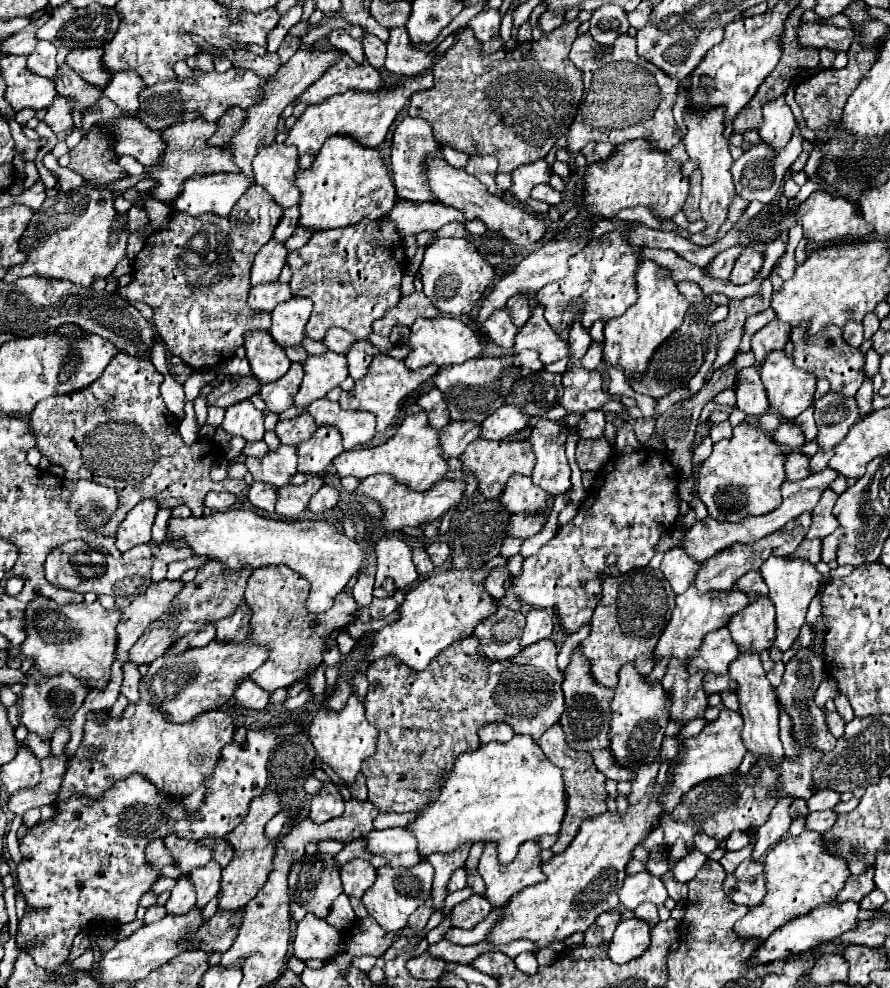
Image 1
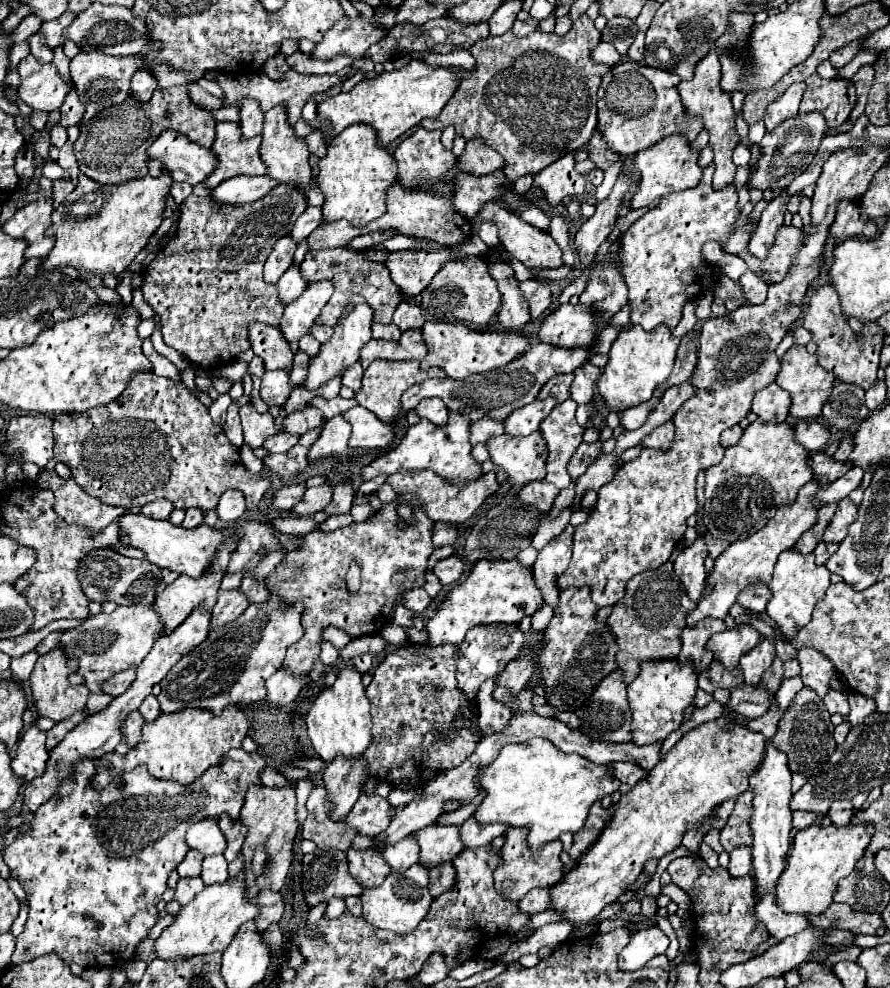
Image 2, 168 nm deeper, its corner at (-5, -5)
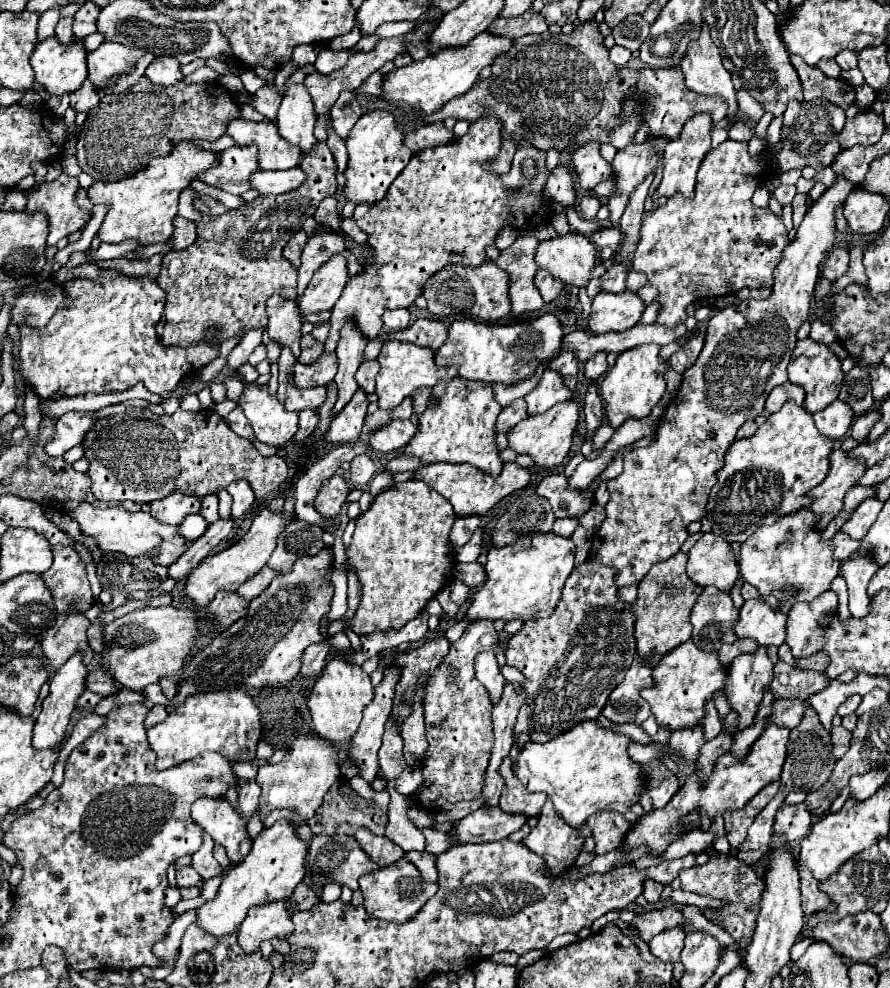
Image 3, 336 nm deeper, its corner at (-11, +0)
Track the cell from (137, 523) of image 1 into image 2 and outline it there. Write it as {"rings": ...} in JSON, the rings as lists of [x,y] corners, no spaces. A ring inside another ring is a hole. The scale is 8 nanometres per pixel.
{"rings":[[[153,500],[153,504],[145,504],[145,508],[141,508],[141,514],[147,518],[167,520],[171,510],[173,510],[173,504],[169,500]]]}

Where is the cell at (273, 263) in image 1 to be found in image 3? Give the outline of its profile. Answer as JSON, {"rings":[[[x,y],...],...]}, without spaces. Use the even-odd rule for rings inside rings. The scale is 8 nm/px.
{"rings":[[[299,231],[299,233],[295,233],[293,239],[285,245],[283,257],[285,257],[287,261],[291,261],[293,267],[299,267],[299,263],[301,263],[299,257],[301,257],[301,251],[303,251],[305,243],[307,243],[307,235],[305,235],[305,231]]]}

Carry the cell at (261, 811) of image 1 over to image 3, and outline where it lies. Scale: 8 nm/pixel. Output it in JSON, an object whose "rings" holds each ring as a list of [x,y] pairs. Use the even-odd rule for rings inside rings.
{"rings":[[[315,733],[299,735],[287,749],[287,755],[277,765],[263,765],[255,777],[259,787],[263,789],[259,799],[259,813],[265,819],[273,809],[289,809],[299,813],[305,821],[313,817],[315,809],[319,809],[323,795],[329,787],[339,779],[339,761],[337,761],[337,747],[319,739]]]}

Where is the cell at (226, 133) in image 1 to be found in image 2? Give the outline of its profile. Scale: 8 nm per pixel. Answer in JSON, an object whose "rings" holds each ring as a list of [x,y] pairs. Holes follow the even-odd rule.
{"rings":[[[243,100],[239,128],[241,128],[241,136],[245,140],[261,134],[261,128],[263,128],[263,112],[259,110],[257,100]]]}

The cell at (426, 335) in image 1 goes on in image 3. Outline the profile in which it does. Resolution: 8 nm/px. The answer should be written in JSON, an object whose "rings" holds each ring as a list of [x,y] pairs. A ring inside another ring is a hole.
{"rings":[[[545,313],[537,319],[519,325],[491,325],[481,321],[455,321],[449,329],[447,341],[435,355],[437,365],[457,365],[463,379],[479,379],[487,383],[513,385],[529,379],[535,367],[543,361],[553,361],[559,343],[563,341],[563,327],[553,313]]]}

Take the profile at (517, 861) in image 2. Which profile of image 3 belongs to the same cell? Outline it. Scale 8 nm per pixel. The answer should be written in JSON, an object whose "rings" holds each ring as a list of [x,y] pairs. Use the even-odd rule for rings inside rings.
{"rings":[[[547,799],[539,813],[537,827],[531,829],[523,843],[533,853],[541,855],[553,873],[559,873],[575,861],[585,839],[579,837],[575,827],[563,823],[563,817],[555,811],[551,799]]]}

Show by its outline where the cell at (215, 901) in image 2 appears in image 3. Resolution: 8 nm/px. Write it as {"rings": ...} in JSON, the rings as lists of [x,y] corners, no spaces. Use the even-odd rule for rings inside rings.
{"rings":[[[279,819],[273,827],[263,829],[253,839],[253,849],[245,857],[245,861],[239,867],[233,867],[225,875],[217,899],[207,901],[203,907],[197,909],[197,923],[215,937],[229,935],[247,917],[247,911],[253,905],[289,899],[307,873],[303,865],[307,851],[309,851],[309,843],[297,835],[289,819]]]}

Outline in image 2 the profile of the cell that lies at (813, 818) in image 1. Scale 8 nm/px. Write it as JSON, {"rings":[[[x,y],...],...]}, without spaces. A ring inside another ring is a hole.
{"rings":[[[835,800],[827,812],[833,826],[847,826],[853,816],[853,804],[849,800]]]}

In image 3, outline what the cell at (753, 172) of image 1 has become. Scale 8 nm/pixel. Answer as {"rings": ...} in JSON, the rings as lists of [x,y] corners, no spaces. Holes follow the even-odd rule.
{"rings":[[[813,99],[813,101],[789,101],[785,115],[783,115],[783,133],[789,135],[783,143],[783,149],[775,157],[775,169],[789,171],[789,169],[803,169],[811,165],[817,171],[823,171],[829,167],[839,153],[839,143],[837,135],[841,127],[845,125],[845,111],[841,107],[835,107],[827,99]],[[803,131],[815,131],[815,133],[803,133]]]}

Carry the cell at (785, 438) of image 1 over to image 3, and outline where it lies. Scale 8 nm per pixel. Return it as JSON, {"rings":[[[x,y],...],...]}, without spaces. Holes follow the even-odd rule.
{"rings":[[[835,401],[835,403],[827,405],[823,411],[813,415],[813,421],[815,421],[817,429],[833,441],[839,441],[839,439],[845,437],[853,419],[855,419],[855,413],[843,401]]]}

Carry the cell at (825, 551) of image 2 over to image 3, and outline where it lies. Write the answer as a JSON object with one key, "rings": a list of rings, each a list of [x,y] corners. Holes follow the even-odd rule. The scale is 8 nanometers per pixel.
{"rings":[[[837,533],[831,541],[835,545],[835,557],[841,559],[841,561],[847,559],[849,555],[853,555],[861,547],[861,543],[855,541],[855,539],[851,539],[847,533]]]}

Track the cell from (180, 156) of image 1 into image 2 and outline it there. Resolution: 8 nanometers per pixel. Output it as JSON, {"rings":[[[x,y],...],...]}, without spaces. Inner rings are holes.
{"rings":[[[217,122],[215,128],[217,128],[217,138],[211,150],[217,158],[217,166],[205,178],[205,182],[201,182],[205,188],[213,190],[223,180],[239,174],[247,176],[265,174],[265,166],[259,158],[261,136],[243,140],[237,122]]]}

